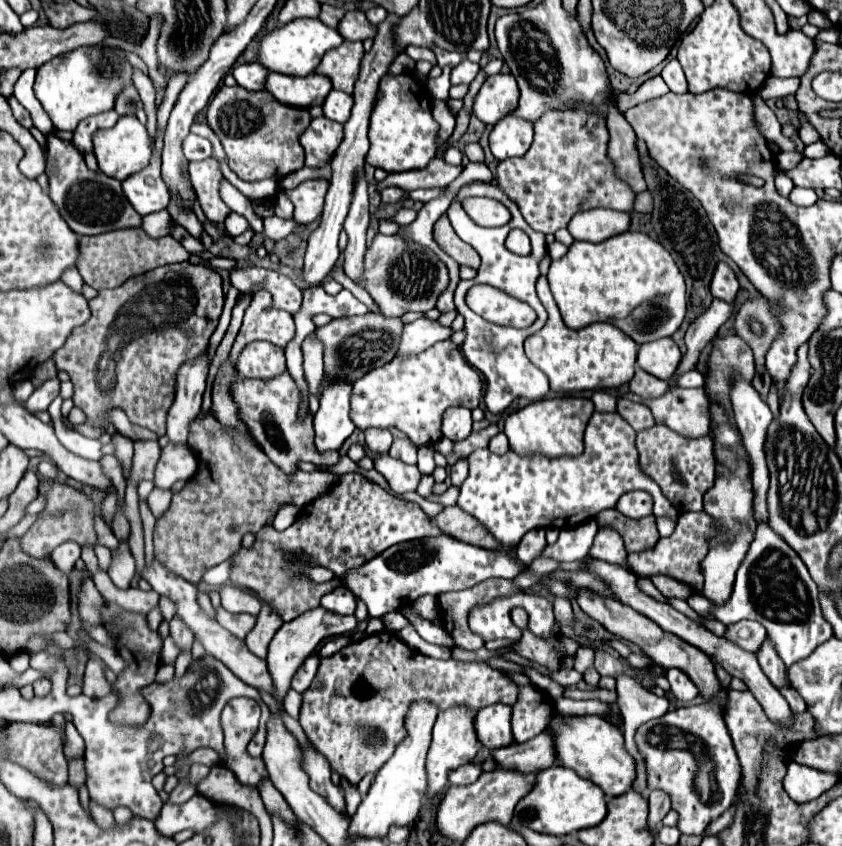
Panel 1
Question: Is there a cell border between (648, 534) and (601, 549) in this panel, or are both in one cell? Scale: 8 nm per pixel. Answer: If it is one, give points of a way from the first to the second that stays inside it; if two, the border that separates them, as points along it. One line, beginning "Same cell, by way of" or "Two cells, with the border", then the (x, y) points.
Two cells, with the border (599, 526), (610, 526), (614, 529), (617, 529), (618, 533), (620, 533), (620, 535), (623, 537), (626, 546), (626, 551), (629, 554)

